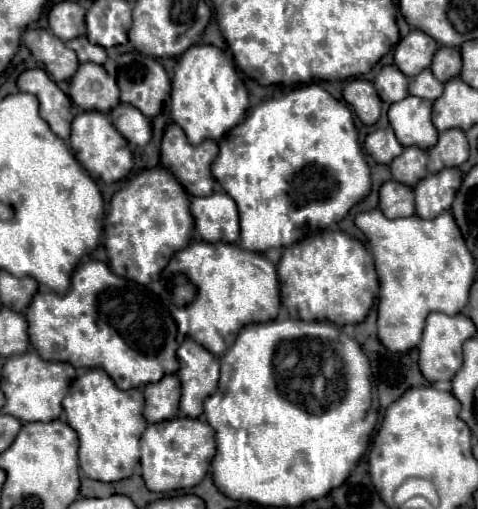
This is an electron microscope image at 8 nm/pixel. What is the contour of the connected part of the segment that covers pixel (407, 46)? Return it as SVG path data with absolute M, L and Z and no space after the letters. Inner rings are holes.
M413 29L395 47L395 65L407 77L415 77L415 73L421 73L431 65L437 49L439 43L433 37L427 37L423 31Z

